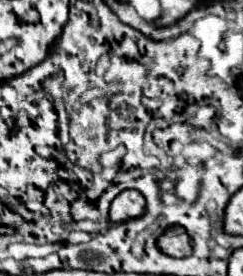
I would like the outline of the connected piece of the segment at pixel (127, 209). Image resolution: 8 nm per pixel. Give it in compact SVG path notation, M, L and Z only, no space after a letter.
M123 190L113 202L109 210L109 218L113 224L123 224L133 218L141 218L145 214L145 208L135 208L135 192Z

